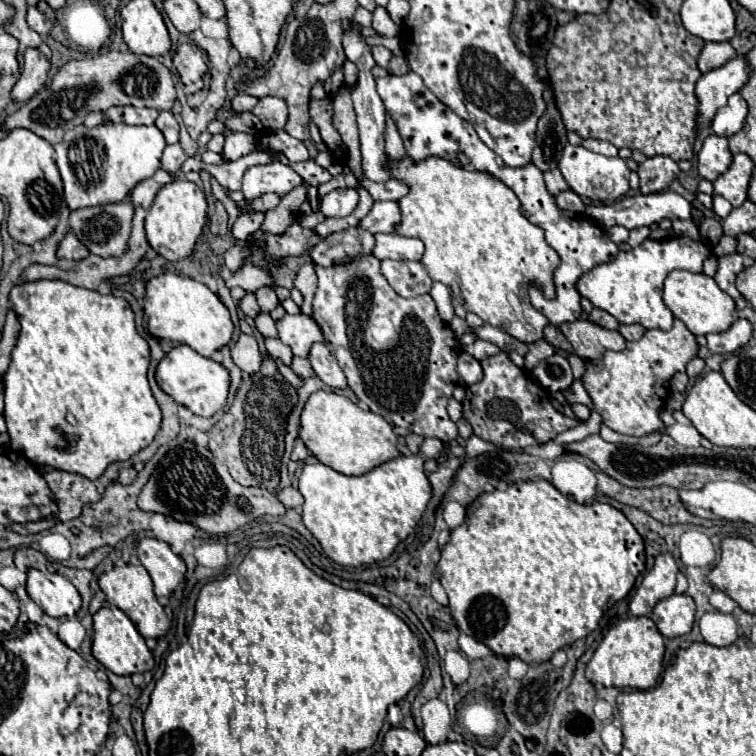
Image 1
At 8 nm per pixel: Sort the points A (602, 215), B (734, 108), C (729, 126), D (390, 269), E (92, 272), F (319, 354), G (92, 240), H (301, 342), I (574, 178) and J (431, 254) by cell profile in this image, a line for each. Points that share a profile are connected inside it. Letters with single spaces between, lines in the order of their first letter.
A
B C
D
E
F
G
H
I
J

